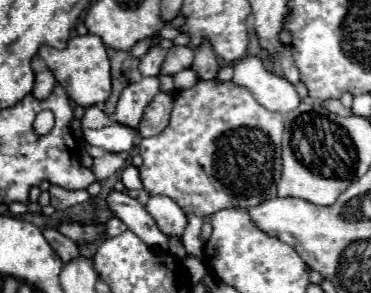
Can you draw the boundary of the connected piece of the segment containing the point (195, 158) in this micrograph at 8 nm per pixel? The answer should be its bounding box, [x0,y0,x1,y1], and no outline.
[138,80,284,218]

